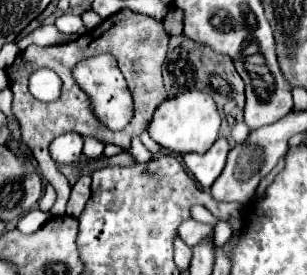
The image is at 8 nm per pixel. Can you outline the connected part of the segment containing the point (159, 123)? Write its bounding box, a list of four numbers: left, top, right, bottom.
[147,91,221,155]

